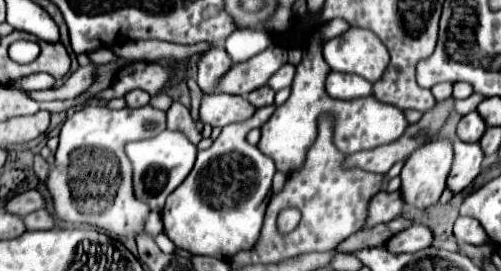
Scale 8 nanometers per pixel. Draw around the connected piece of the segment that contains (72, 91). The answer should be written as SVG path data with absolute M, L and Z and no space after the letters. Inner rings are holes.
M94 65L88 67L78 67L78 71L74 71L66 83L62 87L52 87L46 91L30 91L28 97L34 101L52 101L52 99L74 99L76 95L84 93L92 81L94 81Z

